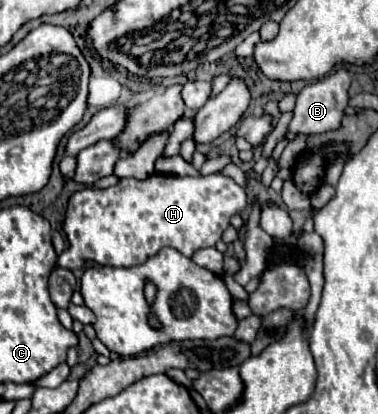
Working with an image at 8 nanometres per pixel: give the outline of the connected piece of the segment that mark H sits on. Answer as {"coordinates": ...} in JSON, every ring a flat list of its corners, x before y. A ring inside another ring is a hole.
{"coordinates":[[151,174,145,180,121,178,105,190,85,188,75,192,67,204,61,228,67,234,69,250,57,258,57,264,69,270,83,268,85,262,137,266,167,246,179,250,183,256,193,256,199,248,215,246,229,226,229,218,241,214,245,206,245,190,223,174,201,178]]}

